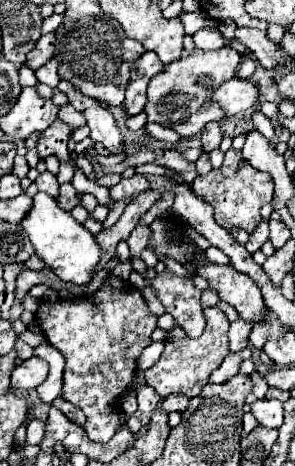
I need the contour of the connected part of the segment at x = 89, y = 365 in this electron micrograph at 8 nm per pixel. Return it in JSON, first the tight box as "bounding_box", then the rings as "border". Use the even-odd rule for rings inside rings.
{"bounding_box":[36,272,156,442],"border":[[[108,272],[106,280],[94,294],[80,296],[80,298],[58,298],[56,302],[42,300],[40,308],[36,312],[36,324],[40,326],[46,340],[56,350],[60,350],[62,356],[66,358],[62,398],[68,400],[70,404],[78,406],[86,414],[84,430],[90,436],[90,440],[108,442],[120,424],[114,416],[114,402],[128,390],[128,386],[134,378],[134,372],[136,372],[136,360],[138,360],[140,352],[152,342],[150,334],[156,328],[156,316],[148,310],[144,298],[142,298],[142,292],[136,286],[132,286],[130,282]]]}

